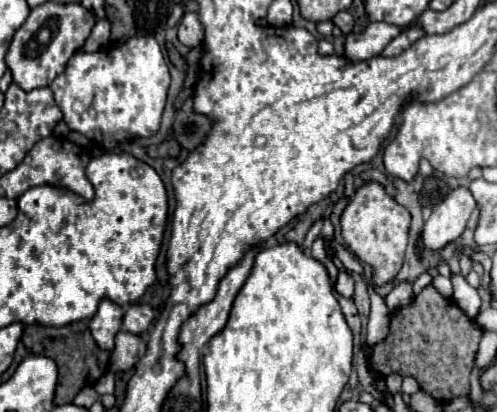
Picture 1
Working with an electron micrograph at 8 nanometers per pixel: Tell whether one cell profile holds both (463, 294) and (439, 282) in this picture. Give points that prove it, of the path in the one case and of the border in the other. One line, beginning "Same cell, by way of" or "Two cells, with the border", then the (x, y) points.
Two cells, with the border (451, 276), (451, 280), (454, 286), (454, 294), (452, 295), (452, 298)

